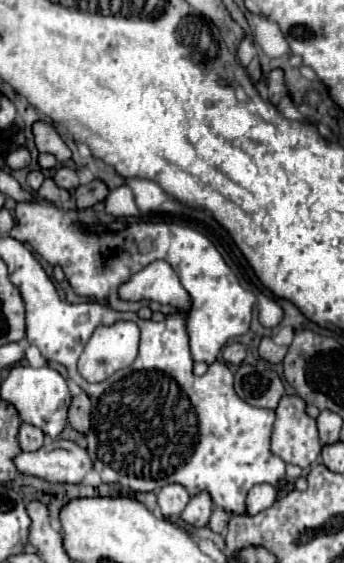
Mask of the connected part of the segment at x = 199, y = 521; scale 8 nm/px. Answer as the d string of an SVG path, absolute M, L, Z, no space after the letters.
M199 493L195 495L189 505L185 507L183 511L183 521L189 523L191 527L199 529L199 527L207 527L207 521L211 517L211 511L213 511L213 501L211 501L211 495L209 493Z

